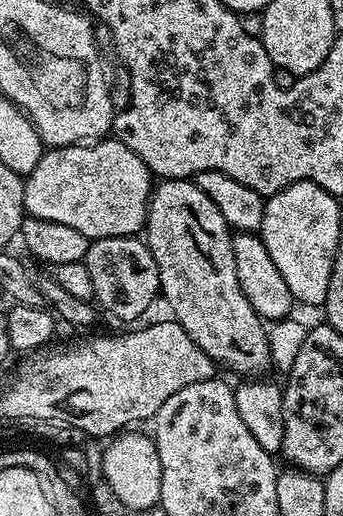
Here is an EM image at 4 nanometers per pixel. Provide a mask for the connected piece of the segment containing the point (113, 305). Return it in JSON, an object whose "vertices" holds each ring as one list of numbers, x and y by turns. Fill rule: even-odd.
{"vertices":[[140,237,90,241,84,264,91,276,93,298,104,313,106,310,125,322,133,322,153,301,158,301,161,293,159,268,155,264,155,256,151,256,148,246]]}

